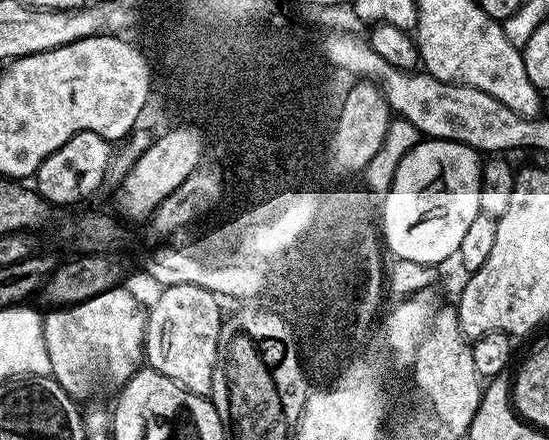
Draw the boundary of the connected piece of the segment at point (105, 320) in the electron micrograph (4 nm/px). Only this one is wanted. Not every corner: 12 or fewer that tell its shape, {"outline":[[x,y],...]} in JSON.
{"outline":[[124,285],[43,320],[68,395],[119,389],[145,362],[148,312]]}

